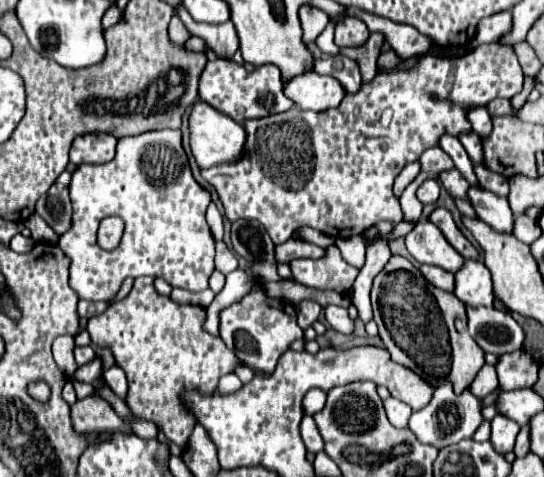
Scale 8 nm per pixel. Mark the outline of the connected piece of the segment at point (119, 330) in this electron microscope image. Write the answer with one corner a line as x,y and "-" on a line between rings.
138,277
134,281
134,287
130,295
122,301
112,303
104,313
92,317
88,321
88,333
92,340
92,346
110,347
114,361
124,369
128,379
128,391
126,391
125,402
128,409
136,419
145,419
155,423
158,431
162,431
166,439
172,443
184,447
196,421
192,413
180,403
182,391
200,389
202,393
212,393
218,385
218,379
226,373
232,373
238,365
236,355
224,345
220,337
208,335
202,325
206,319
206,311
198,305
180,305
172,301
170,297
160,295
154,289
152,277

